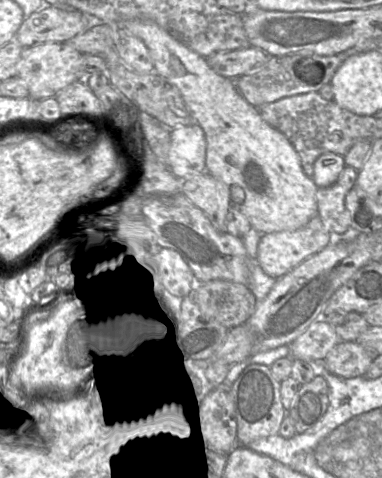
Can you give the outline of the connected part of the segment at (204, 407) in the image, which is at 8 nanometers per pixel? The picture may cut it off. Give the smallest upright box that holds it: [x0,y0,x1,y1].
[194,389,240,454]

